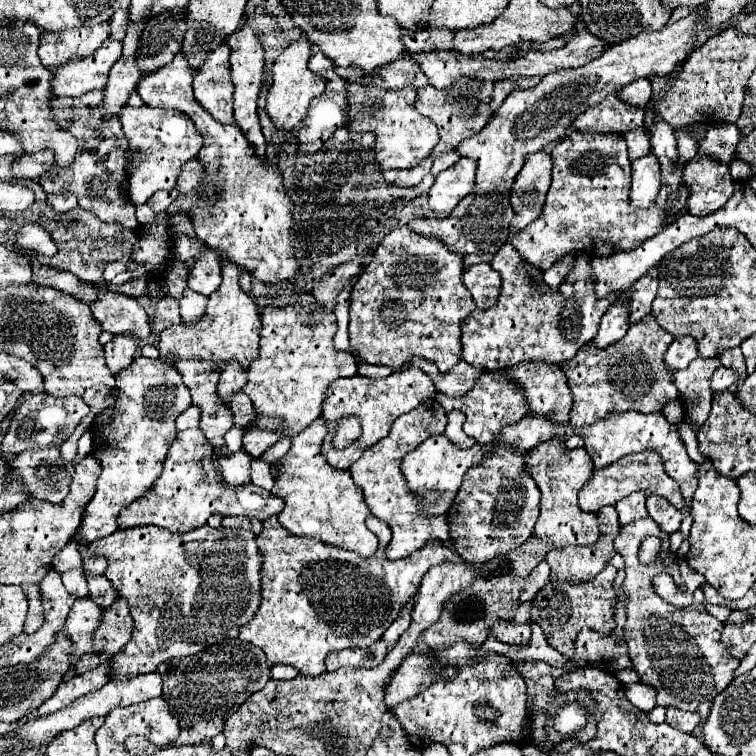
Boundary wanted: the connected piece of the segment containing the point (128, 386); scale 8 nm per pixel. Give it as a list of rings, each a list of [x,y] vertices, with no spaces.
[[[137,357],[125,371],[115,376],[115,381],[119,401],[113,407],[109,421],[91,427],[91,455],[99,459],[103,473],[77,529],[79,541],[101,539],[117,531],[117,517],[121,509],[141,497],[161,475],[167,449],[177,435],[175,419],[191,405],[189,389],[183,383],[181,373],[163,359]]]

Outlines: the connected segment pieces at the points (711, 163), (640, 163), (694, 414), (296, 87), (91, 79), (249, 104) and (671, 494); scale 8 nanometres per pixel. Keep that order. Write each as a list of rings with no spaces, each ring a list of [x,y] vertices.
[[[697,151],[697,155],[685,163],[683,183],[689,187],[687,213],[697,217],[721,209],[733,195],[729,167],[701,151]]]
[[[645,155],[633,161],[631,167],[633,167],[633,175],[631,175],[633,181],[631,181],[629,201],[633,207],[645,209],[655,201],[657,191],[661,189],[661,169],[657,157]]]
[[[697,357],[691,367],[687,367],[685,371],[675,371],[673,379],[675,379],[675,387],[679,389],[679,399],[687,401],[685,407],[685,423],[697,433],[701,429],[701,425],[705,423],[709,409],[711,409],[711,397],[713,391],[709,387],[711,375],[713,371],[721,365],[721,361],[717,357],[713,359],[701,359]]]
[[[305,35],[291,43],[275,61],[273,65],[273,85],[267,93],[267,105],[265,111],[271,117],[273,125],[281,131],[293,131],[295,127],[299,127],[299,123],[303,121],[307,107],[311,103],[311,99],[319,97],[325,91],[325,81],[321,77],[317,77],[315,73],[309,71],[307,63],[309,63],[309,55],[311,55],[311,45],[305,41]]]
[[[107,39],[95,55],[77,63],[59,67],[53,77],[53,91],[57,97],[81,97],[93,89],[105,89],[109,69],[121,57],[121,41]]]
[[[243,25],[237,29],[237,33],[229,35],[229,47],[231,47],[231,81],[235,87],[235,125],[243,131],[245,139],[253,145],[255,155],[259,159],[265,159],[265,137],[261,133],[261,125],[259,125],[259,117],[257,117],[257,95],[261,89],[261,79],[263,79],[263,47],[255,35],[255,31],[251,31],[249,25]]]
[[[641,451],[641,453],[631,453],[631,455],[625,455],[621,457],[617,463],[611,463],[609,467],[603,467],[603,469],[595,469],[591,479],[585,483],[585,487],[579,491],[579,507],[587,513],[597,513],[601,507],[605,505],[615,505],[619,499],[631,495],[633,491],[649,491],[651,495],[661,495],[665,497],[671,505],[675,505],[677,509],[681,509],[685,513],[685,523],[681,523],[681,533],[685,535],[685,541],[681,543],[679,551],[677,551],[677,557],[679,559],[685,559],[687,557],[687,551],[689,551],[689,529],[691,529],[691,515],[687,513],[685,509],[685,503],[681,499],[681,491],[679,491],[679,485],[677,481],[673,481],[665,469],[663,469],[663,463],[661,463],[661,457],[653,451]]]

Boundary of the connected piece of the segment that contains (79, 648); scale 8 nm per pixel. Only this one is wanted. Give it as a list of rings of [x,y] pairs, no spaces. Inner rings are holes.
[[[83,597],[83,599],[77,599],[69,611],[69,617],[65,621],[65,635],[71,639],[73,647],[75,647],[75,659],[73,663],[85,653],[91,649],[91,643],[93,643],[93,633],[95,629],[99,627],[101,623],[101,607],[89,599],[89,597]]]

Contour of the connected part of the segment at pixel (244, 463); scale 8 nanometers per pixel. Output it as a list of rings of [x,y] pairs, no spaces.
[[[241,451],[231,453],[227,457],[221,457],[219,465],[221,465],[221,471],[223,471],[223,479],[229,485],[247,485],[247,483],[251,483],[251,479],[249,479],[249,471],[251,471],[249,455],[243,455]]]

